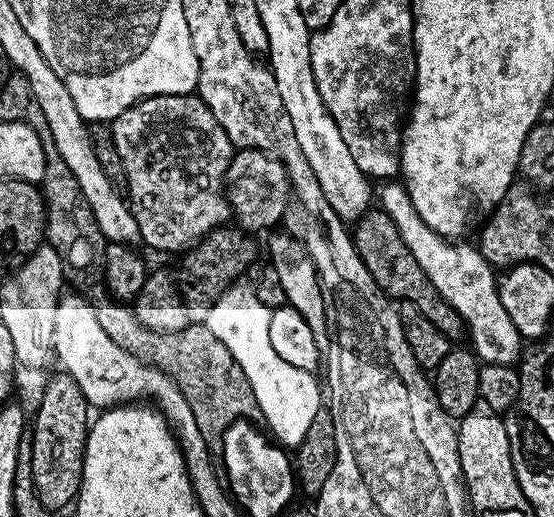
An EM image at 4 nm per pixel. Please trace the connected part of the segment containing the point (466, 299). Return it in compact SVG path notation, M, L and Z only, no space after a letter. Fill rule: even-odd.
M390 181L382 191L381 210L392 217L404 245L416 257L416 263L432 281L432 285L440 293L440 297L454 312L462 318L465 330L470 335L469 346L482 363L517 364L520 359L518 350L524 346L524 340L518 334L516 325L512 325L512 317L504 305L500 305L495 268L491 267L477 246L466 244L466 241L451 241L443 235L437 235L416 213L412 201L408 197L401 182Z

